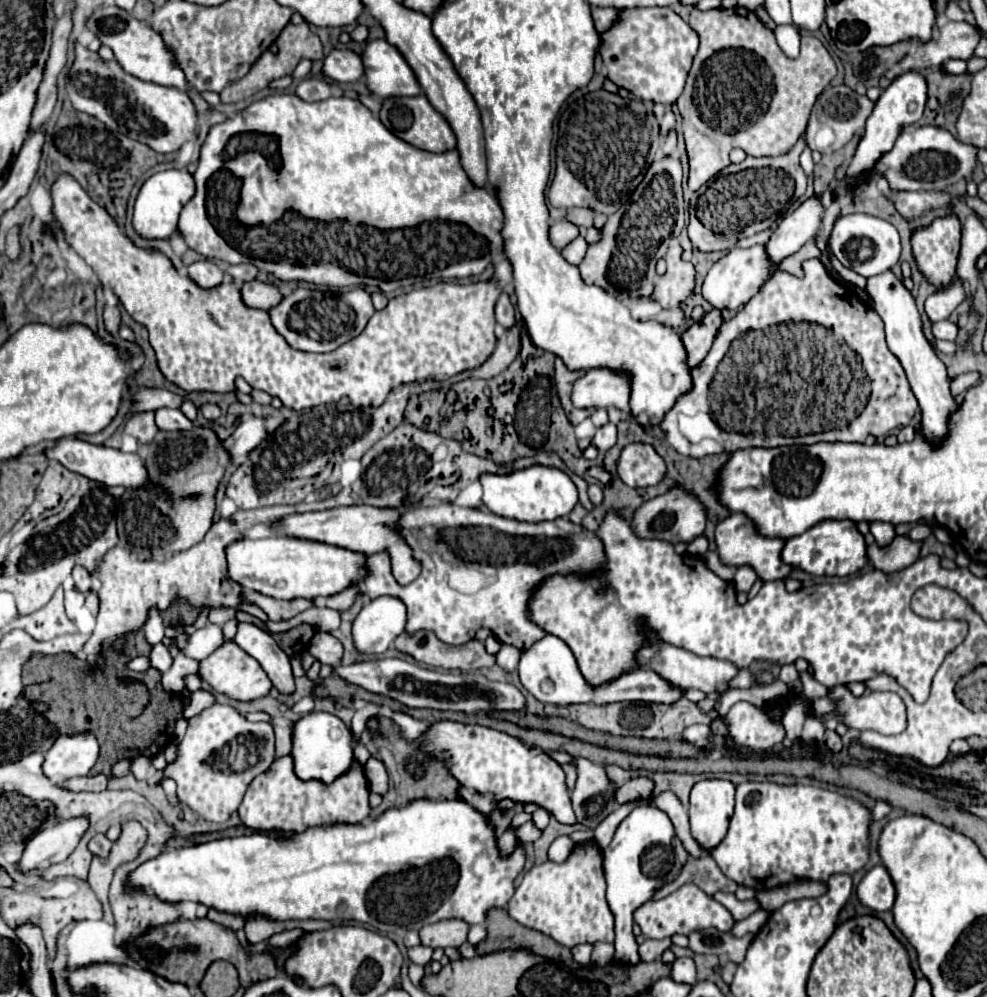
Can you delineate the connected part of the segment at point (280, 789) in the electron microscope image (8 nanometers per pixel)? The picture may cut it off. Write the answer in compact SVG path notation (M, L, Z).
M290 756L278 758L262 776L256 776L252 780L238 808L238 814L244 826L258 832L268 832L268 830L304 832L312 826L360 824L370 814L370 804L368 804L370 790L358 762L354 762L344 776L340 776L330 784L322 784L316 780L310 780L310 782L298 780L294 776L292 764L294 762Z

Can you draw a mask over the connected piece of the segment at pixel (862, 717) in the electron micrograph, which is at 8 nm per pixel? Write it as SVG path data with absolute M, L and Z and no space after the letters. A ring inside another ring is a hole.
M836 684L828 688L828 698L834 702L834 710L826 712L826 716L820 716L820 720L828 720L832 716L842 716L842 724L854 730L876 730L880 734L900 734L906 728L906 706L902 704L902 698L894 692L868 692L860 698L856 698L846 684Z

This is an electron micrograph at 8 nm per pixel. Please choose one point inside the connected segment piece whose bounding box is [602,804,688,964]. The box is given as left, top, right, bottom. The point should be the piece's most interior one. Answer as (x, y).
(644, 854)

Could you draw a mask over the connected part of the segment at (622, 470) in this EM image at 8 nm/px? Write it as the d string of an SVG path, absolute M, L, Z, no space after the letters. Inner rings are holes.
M630 444L618 460L618 476L628 486L652 486L666 476L666 464L650 444Z

